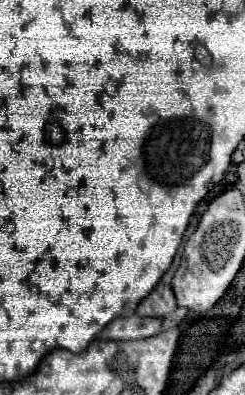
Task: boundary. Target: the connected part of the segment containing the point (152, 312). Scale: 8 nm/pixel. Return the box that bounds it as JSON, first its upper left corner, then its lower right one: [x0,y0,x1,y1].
[136,284,176,316]

